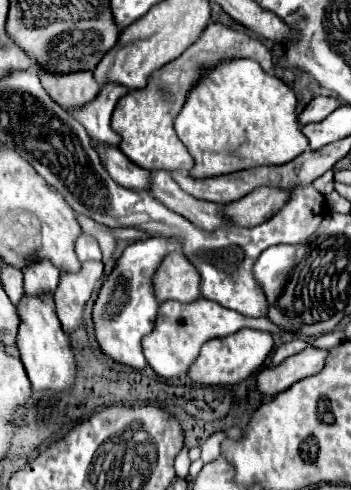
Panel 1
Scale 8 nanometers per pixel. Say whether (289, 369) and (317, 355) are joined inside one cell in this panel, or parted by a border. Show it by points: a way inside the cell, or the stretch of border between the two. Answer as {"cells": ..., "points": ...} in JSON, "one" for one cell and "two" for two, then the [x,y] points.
{"cells":"one","points":[[303,359]]}

